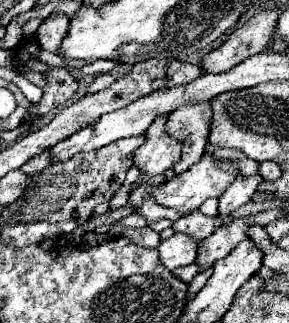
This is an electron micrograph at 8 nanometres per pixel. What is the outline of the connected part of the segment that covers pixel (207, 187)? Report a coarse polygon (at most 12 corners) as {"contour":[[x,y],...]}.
{"contour":[[204,153],[156,185],[152,199],[180,215],[220,197],[238,167]]}

